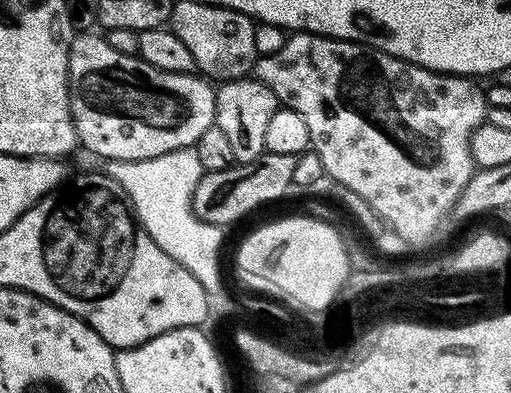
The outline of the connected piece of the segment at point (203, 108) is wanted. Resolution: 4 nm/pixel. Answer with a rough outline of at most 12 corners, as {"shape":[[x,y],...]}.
{"shape":[[73,35],[77,141],[110,160],[191,148],[216,88]]}

